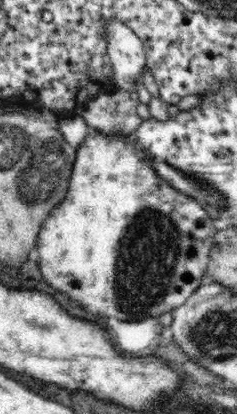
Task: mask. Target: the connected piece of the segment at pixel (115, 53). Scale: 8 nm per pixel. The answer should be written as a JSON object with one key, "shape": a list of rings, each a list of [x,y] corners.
{"shape":[[[111,19],[105,26],[113,84],[117,89],[136,91],[137,81],[142,81],[143,69],[147,67],[143,43],[124,23],[116,19]]]}

